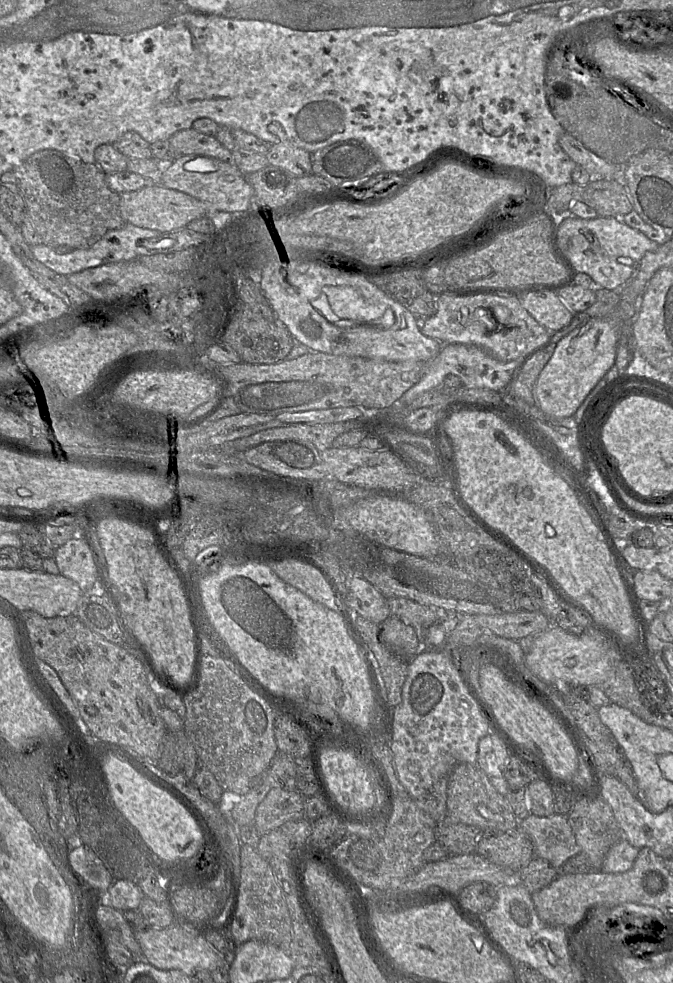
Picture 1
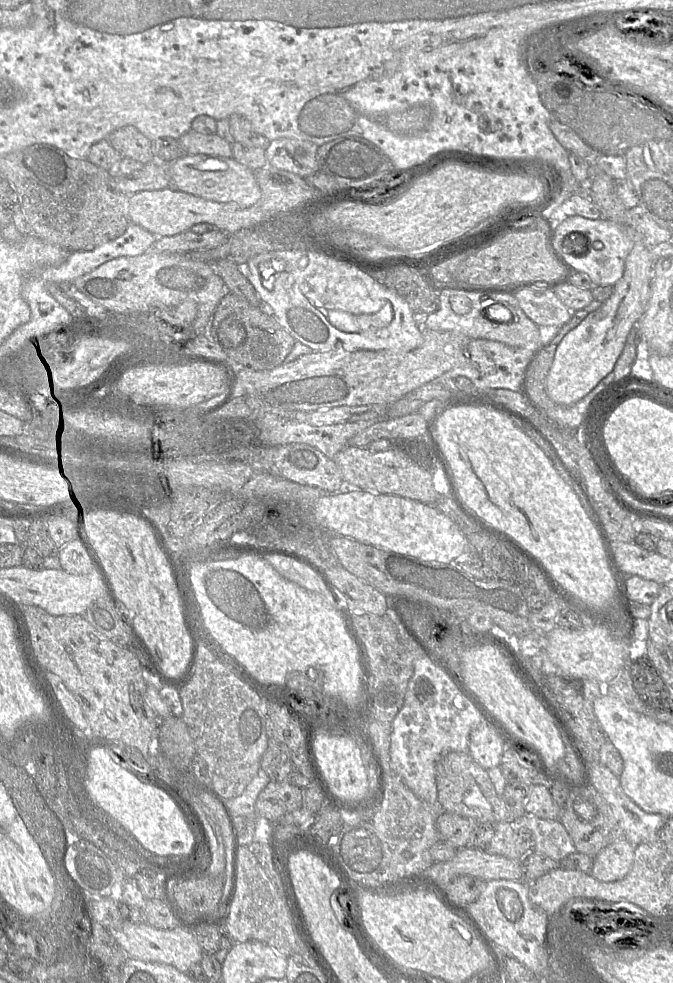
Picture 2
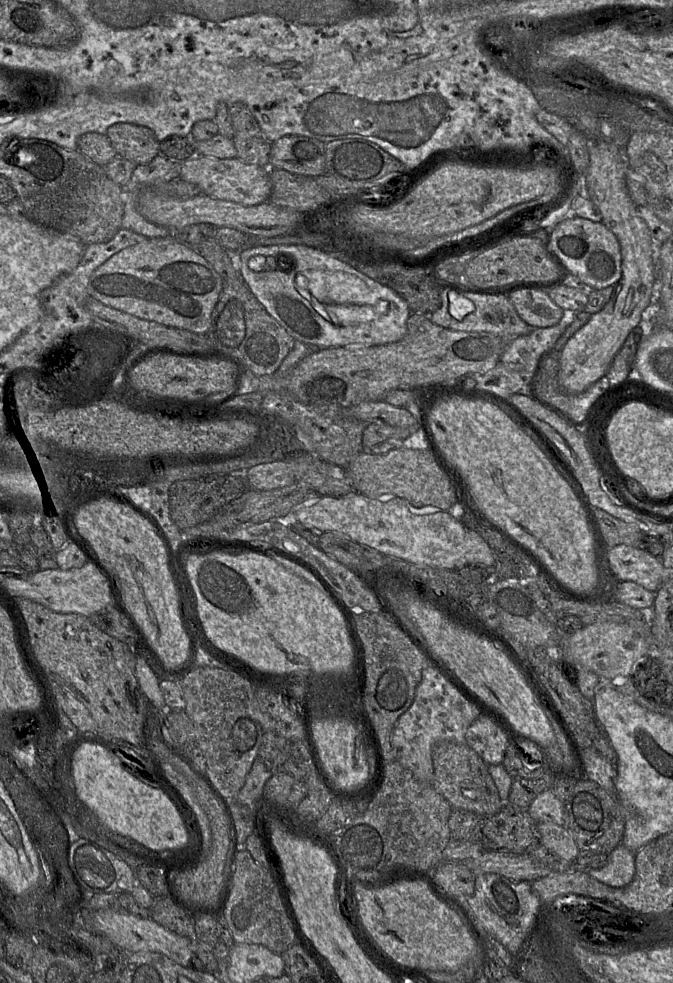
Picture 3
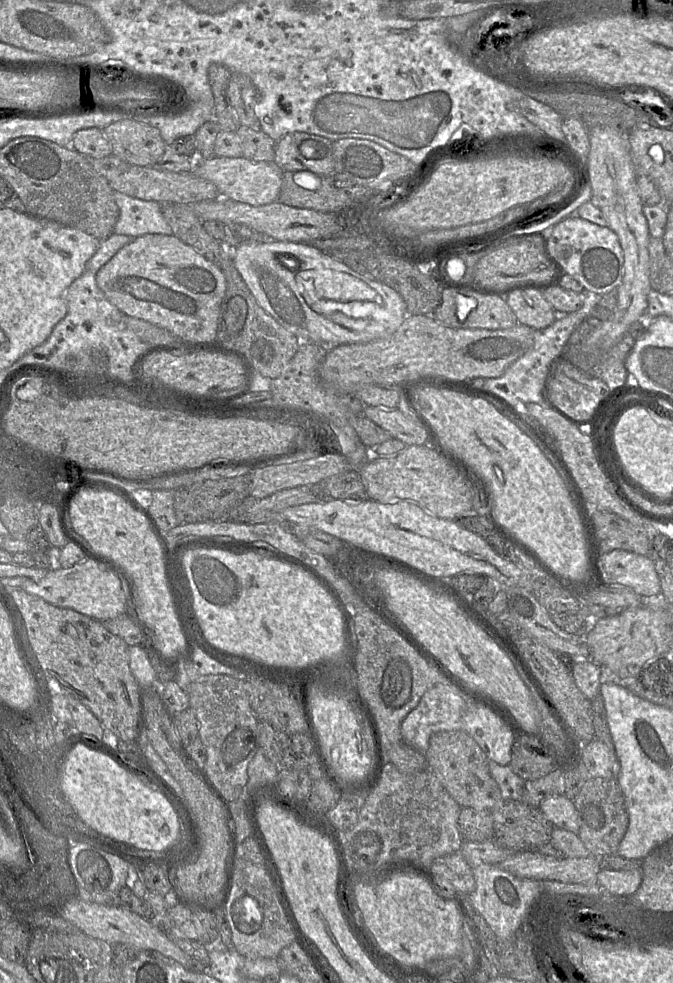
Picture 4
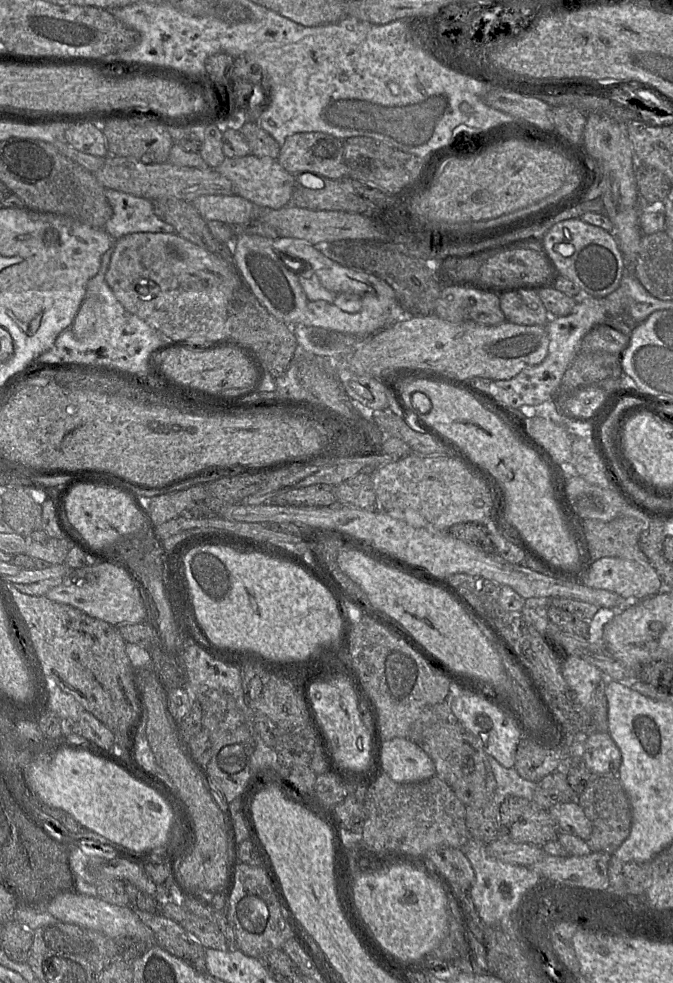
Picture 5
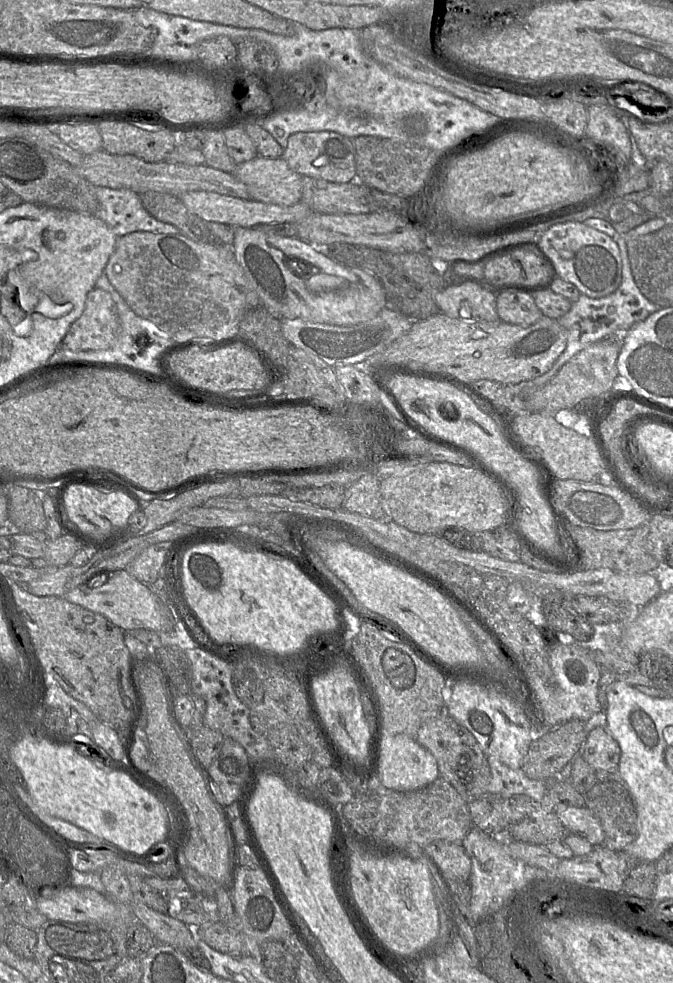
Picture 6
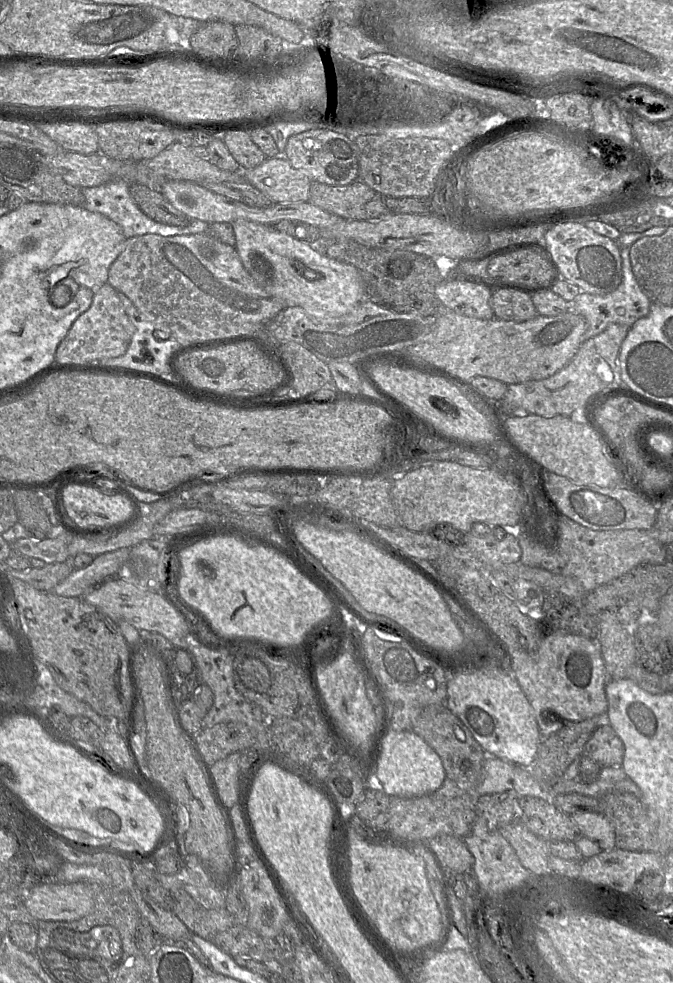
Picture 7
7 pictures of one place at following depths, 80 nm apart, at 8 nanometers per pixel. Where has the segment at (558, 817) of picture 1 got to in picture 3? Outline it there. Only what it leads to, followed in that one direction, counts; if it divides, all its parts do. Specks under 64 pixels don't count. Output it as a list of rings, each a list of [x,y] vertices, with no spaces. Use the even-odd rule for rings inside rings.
[[[537,822],[540,844],[561,858],[563,863],[571,863],[580,850],[567,829],[548,822]]]

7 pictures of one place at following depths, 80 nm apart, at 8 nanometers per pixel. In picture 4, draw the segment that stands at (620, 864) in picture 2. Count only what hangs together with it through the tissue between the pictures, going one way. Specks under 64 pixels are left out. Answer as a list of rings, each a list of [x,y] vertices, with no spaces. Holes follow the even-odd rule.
[[[641,868],[629,870],[600,870],[597,883],[606,894],[634,895],[642,882]]]

